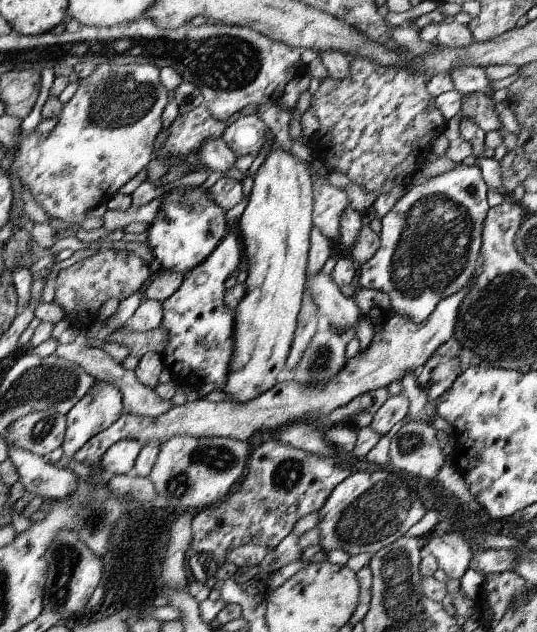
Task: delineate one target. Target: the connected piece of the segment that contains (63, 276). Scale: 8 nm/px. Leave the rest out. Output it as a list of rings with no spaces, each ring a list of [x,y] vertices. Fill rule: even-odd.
[[[104,248],[104,252],[96,252],[92,254],[90,258],[84,258],[84,260],[78,260],[76,264],[60,270],[56,274],[56,280],[54,280],[54,298],[52,302],[58,304],[64,312],[64,318],[68,318],[68,322],[74,318],[74,314],[78,312],[78,306],[80,308],[86,308],[86,316],[98,316],[98,310],[100,306],[108,300],[108,298],[116,298],[118,302],[126,300],[128,296],[132,296],[134,292],[140,290],[140,286],[152,276],[150,272],[150,266],[138,258],[136,254],[132,252],[114,252],[114,250],[108,250]],[[74,286],[78,290],[78,298],[80,298],[80,304],[76,302],[74,304]]]

